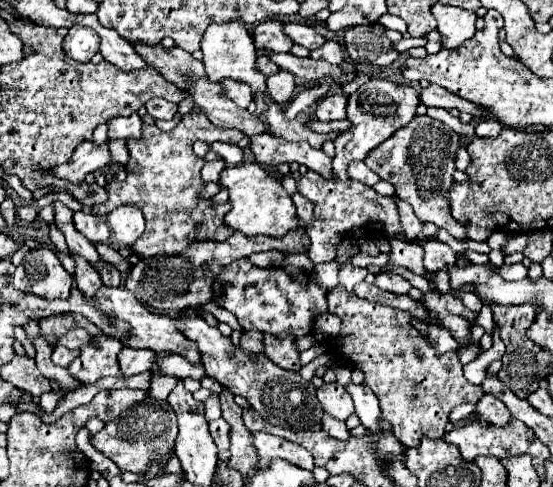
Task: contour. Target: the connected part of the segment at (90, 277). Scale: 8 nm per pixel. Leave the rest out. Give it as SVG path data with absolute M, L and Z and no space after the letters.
M75 256L75 282L79 286L81 292L85 292L85 296L93 296L93 292L97 292L97 288L101 288L101 276L97 276L97 270L85 260Z

